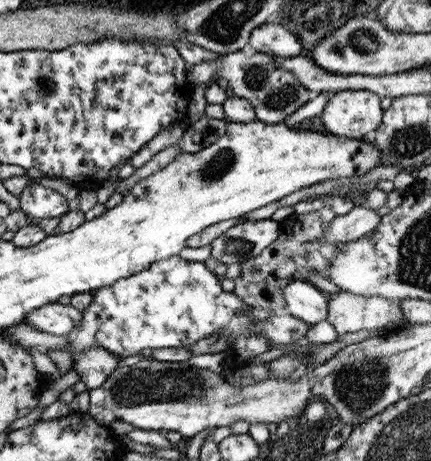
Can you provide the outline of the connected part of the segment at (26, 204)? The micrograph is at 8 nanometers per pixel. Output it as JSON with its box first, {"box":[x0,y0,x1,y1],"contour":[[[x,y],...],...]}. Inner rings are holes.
{"box":[18,183,67,218],"contour":[[[39,183],[24,186],[19,195],[18,203],[20,209],[30,218],[55,218],[65,214],[67,209],[67,201],[65,198],[46,188]]]}

